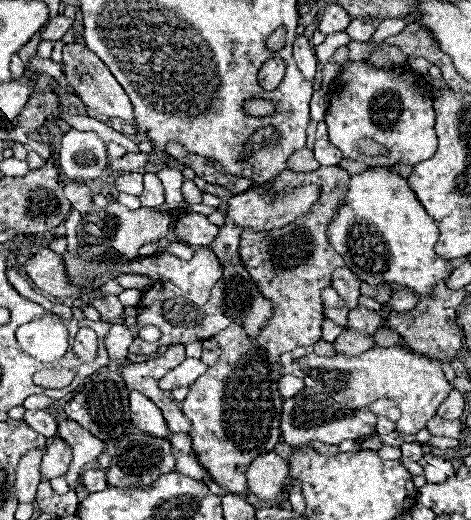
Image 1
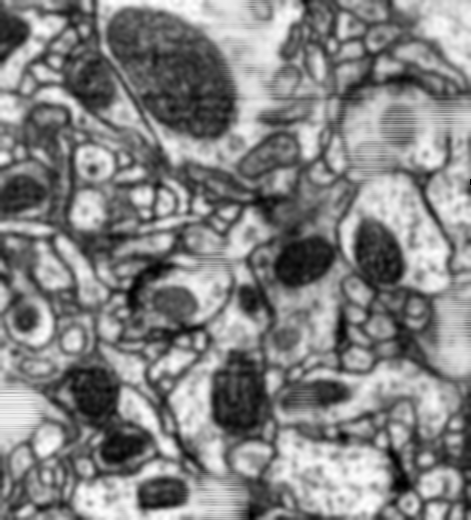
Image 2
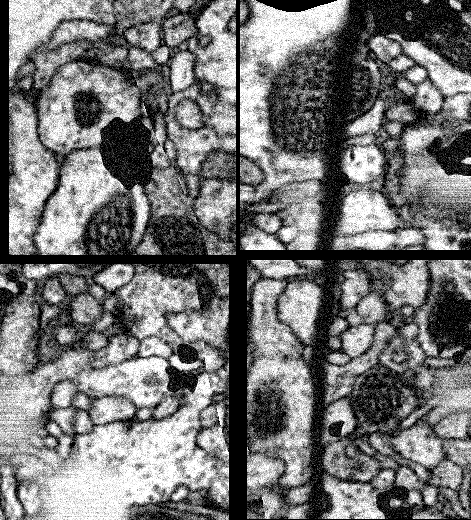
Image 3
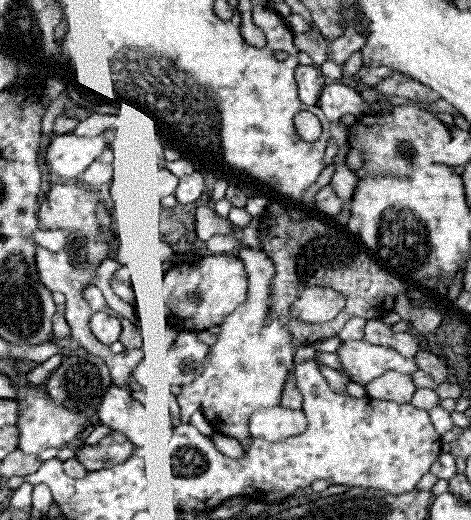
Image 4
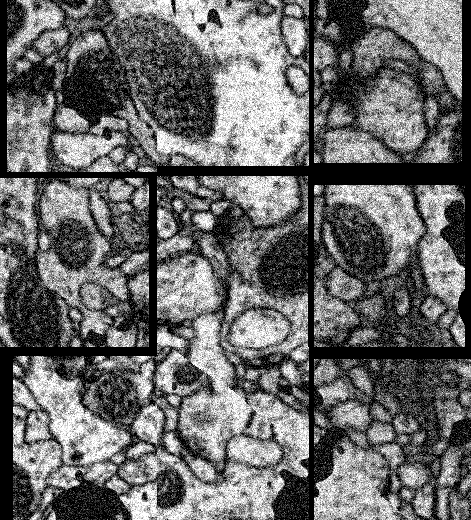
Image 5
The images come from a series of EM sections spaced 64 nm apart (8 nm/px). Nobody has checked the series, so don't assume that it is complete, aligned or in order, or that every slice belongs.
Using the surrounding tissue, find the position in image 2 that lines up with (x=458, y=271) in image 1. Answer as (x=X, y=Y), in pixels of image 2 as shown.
(x=470, y=282)

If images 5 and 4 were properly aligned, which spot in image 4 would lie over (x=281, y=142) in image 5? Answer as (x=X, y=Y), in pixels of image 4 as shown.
(x=292, y=185)

